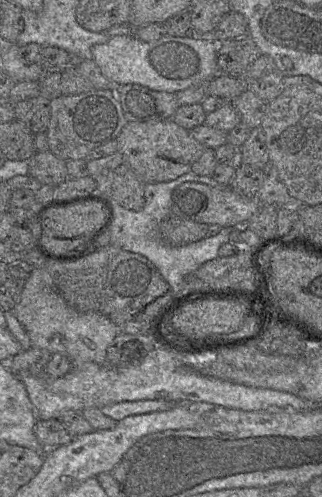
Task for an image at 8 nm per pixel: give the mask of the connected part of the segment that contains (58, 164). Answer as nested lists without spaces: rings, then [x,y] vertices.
[[[51,151],[35,152],[28,160],[28,175],[42,185],[58,186],[68,177],[66,161],[55,156]]]

